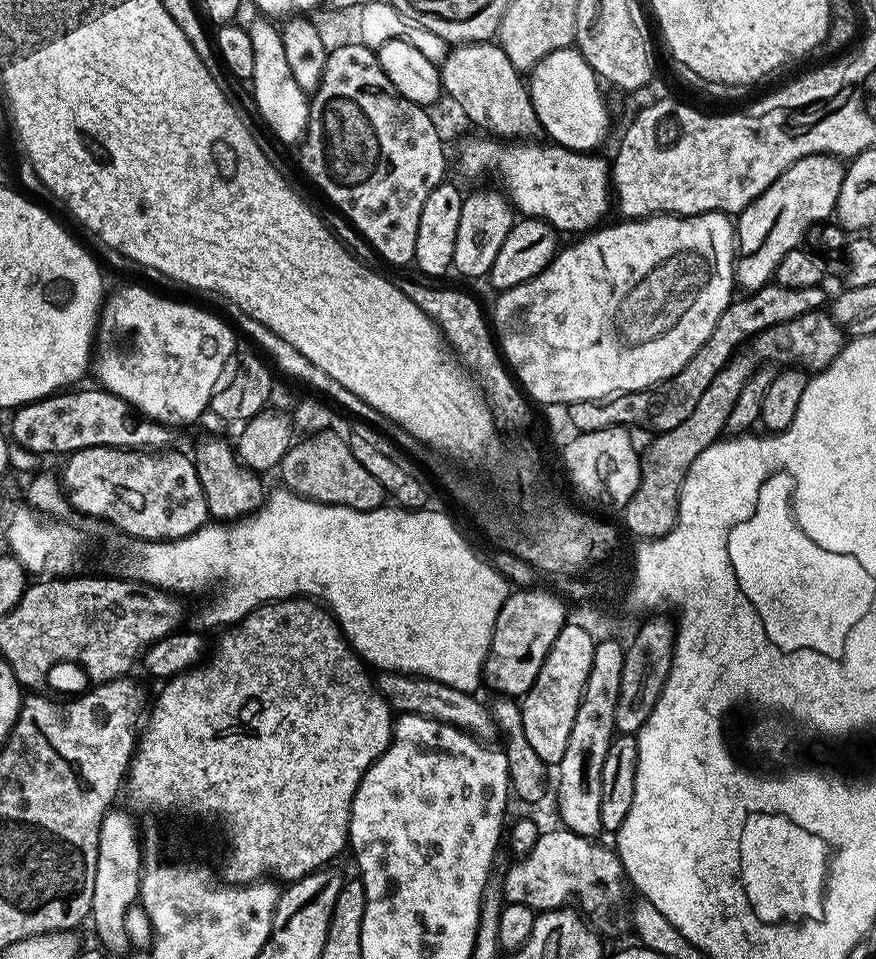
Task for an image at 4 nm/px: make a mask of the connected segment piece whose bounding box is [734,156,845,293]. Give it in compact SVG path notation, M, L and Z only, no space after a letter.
M807 156L790 166L771 186L762 190L754 202L750 202L735 217L736 226L736 283L745 293L756 292L769 283L778 270L778 262L790 254L790 250L801 247L804 235L811 224L827 221L836 211L838 194L842 190L845 165L834 156Z

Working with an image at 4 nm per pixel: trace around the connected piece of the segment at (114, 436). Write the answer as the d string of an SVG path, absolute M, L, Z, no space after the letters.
M77 387L75 390L61 390L51 396L35 400L32 404L22 404L11 413L13 445L37 452L44 456L47 452L71 454L83 448L131 448L133 450L168 450L173 447L176 436L171 427L147 419L127 404L118 394L104 388Z

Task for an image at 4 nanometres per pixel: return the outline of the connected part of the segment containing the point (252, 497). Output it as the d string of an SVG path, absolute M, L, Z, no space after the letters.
M204 440L194 451L194 463L198 482L202 482L202 494L206 494L208 515L216 522L231 522L241 516L250 516L264 502L266 487L259 475L241 464L236 449L224 440Z

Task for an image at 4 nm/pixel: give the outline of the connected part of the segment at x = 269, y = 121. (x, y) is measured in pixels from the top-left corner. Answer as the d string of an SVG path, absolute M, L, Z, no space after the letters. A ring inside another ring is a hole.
M256 18L253 24L247 25L250 43L254 45L254 74L250 81L250 100L261 121L267 124L269 132L276 137L281 145L299 145L308 129L309 93L294 82L294 74L286 63L286 46L282 46L280 28L271 19Z

